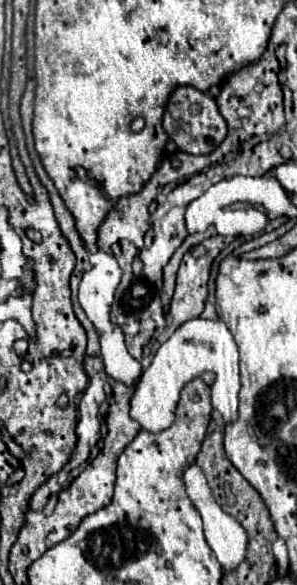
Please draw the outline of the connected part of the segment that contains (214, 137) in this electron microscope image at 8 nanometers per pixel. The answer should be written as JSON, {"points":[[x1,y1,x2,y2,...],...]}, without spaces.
{"points":[[177,87,165,107,163,129,175,145,189,155,207,155,215,151,221,141,227,137,227,123,221,117,217,103,213,97,201,93,195,87]]}

